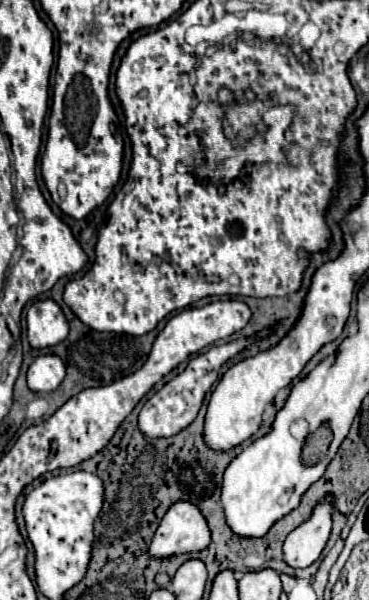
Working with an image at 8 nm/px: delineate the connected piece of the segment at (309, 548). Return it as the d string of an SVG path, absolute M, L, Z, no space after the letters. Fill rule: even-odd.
M327 493L315 503L309 519L287 535L283 555L291 567L307 567L321 555L331 533L331 515L333 495Z

